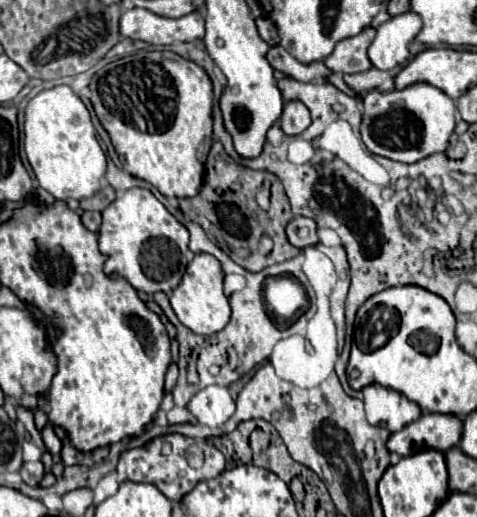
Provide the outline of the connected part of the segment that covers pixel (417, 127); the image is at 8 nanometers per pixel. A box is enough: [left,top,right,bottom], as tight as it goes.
[361,82,455,164]

